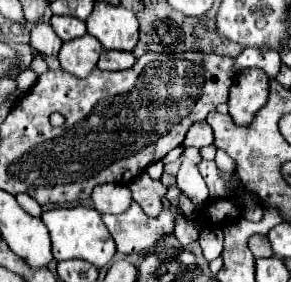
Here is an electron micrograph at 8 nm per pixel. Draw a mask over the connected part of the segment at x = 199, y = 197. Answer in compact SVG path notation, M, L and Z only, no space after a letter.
M184 146L184 159L176 175L177 186L191 199L197 209L209 204L209 191L198 169L199 149Z

